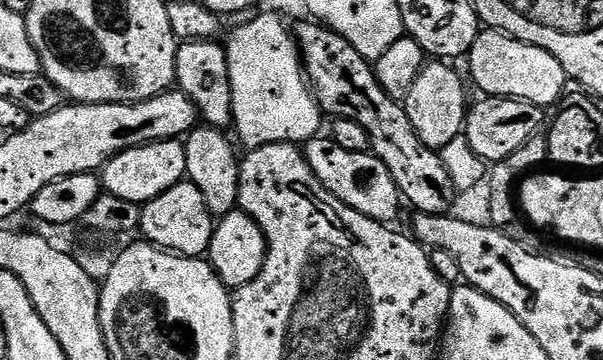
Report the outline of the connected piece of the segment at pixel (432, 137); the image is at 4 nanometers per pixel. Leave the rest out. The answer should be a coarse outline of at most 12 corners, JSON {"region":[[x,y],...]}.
{"region":[[453,64],[422,66],[404,106],[435,151],[463,136],[466,85]]}

